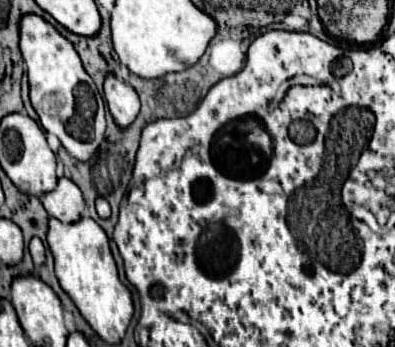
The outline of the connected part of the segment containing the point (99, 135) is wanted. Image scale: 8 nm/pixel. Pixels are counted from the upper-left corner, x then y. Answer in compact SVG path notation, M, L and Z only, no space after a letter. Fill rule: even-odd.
M41 16L21 20L21 52L29 70L29 96L45 132L55 134L79 162L89 162L105 136L105 102L85 72L73 44Z

